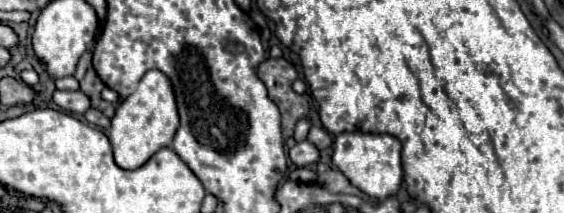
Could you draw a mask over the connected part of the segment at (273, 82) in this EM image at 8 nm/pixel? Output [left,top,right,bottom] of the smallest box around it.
[257,59,309,137]

